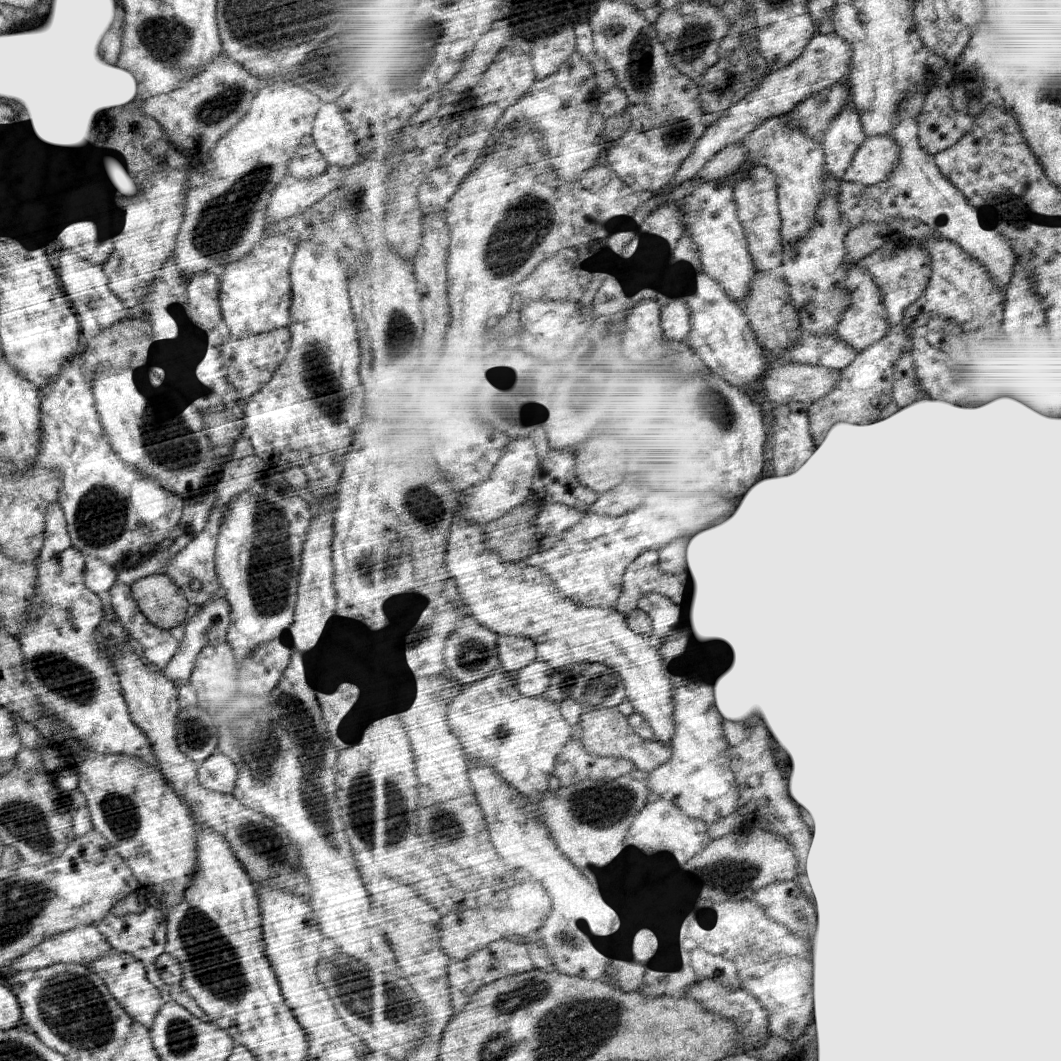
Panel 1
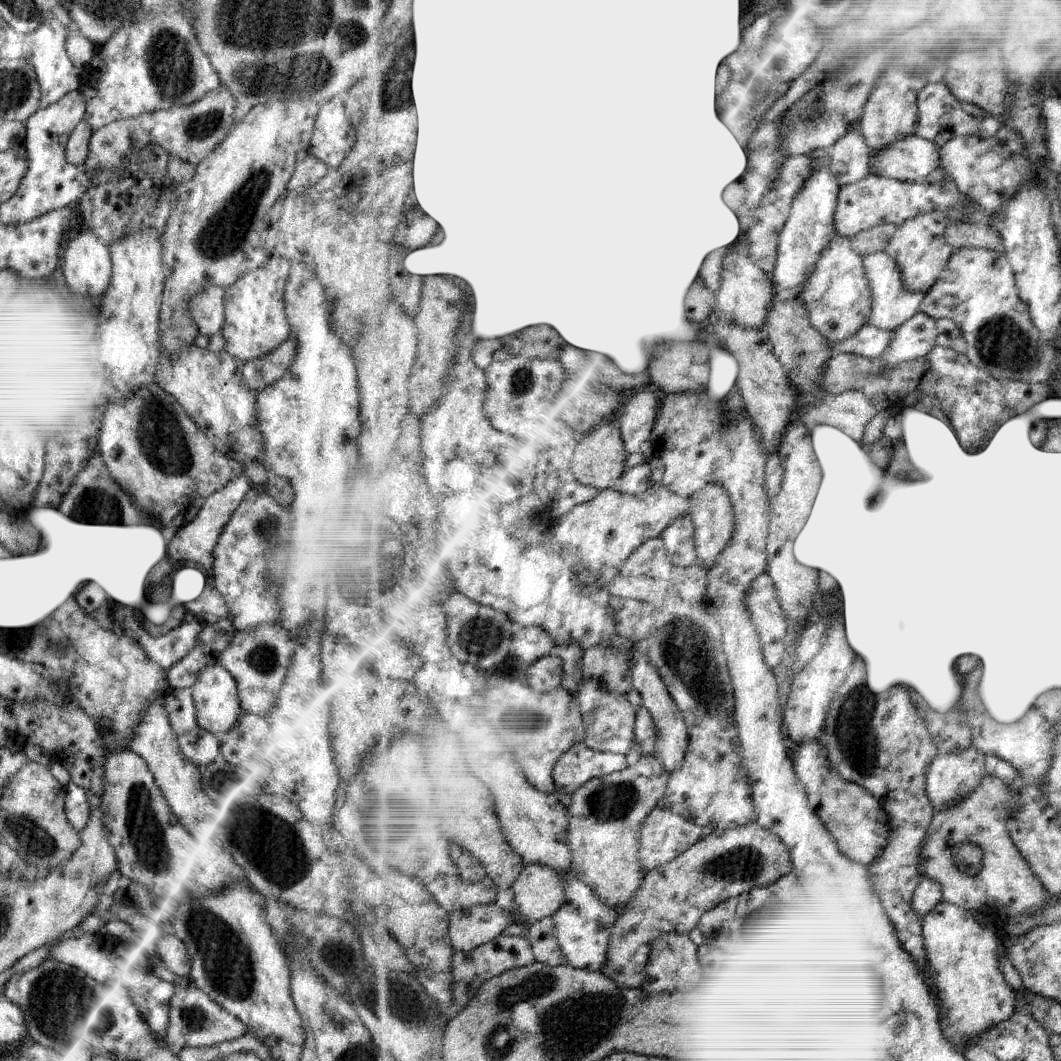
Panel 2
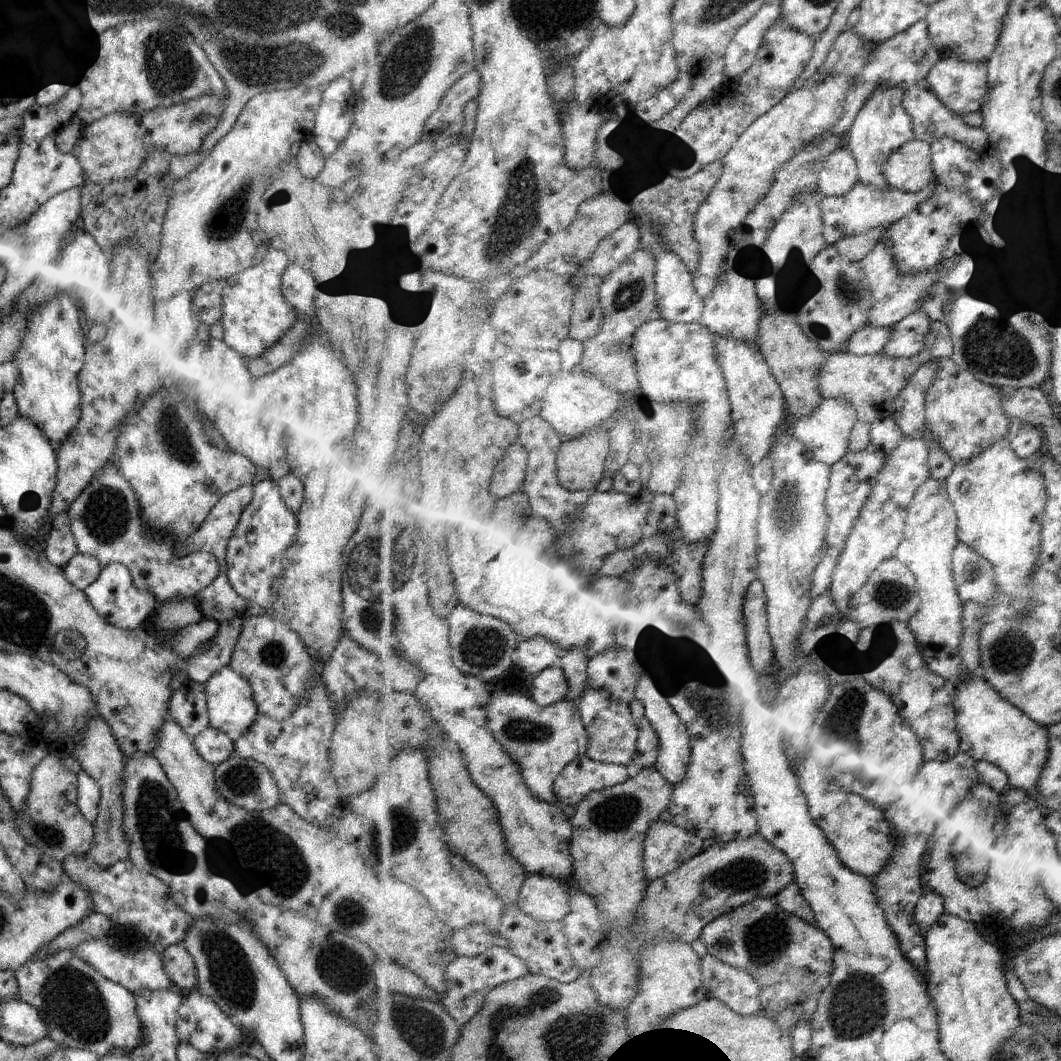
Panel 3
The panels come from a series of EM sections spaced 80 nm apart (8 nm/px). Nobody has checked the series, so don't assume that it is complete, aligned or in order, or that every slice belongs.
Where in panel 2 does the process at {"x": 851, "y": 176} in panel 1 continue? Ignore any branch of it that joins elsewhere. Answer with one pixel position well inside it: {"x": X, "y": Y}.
{"x": 914, "y": 159}

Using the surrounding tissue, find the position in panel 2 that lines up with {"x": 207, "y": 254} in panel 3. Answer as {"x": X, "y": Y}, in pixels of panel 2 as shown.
{"x": 209, "y": 265}

